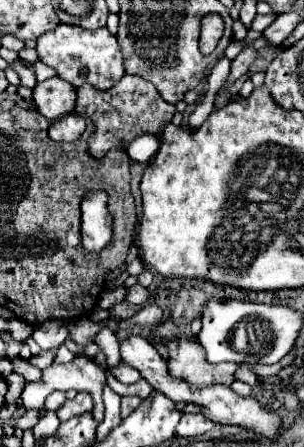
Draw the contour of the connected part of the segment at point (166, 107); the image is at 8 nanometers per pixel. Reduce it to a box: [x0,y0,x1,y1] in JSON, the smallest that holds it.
[77,75,175,157]

